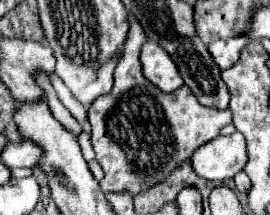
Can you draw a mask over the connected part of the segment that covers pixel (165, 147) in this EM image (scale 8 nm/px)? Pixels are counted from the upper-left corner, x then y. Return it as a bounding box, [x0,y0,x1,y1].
[88,16,232,194]

